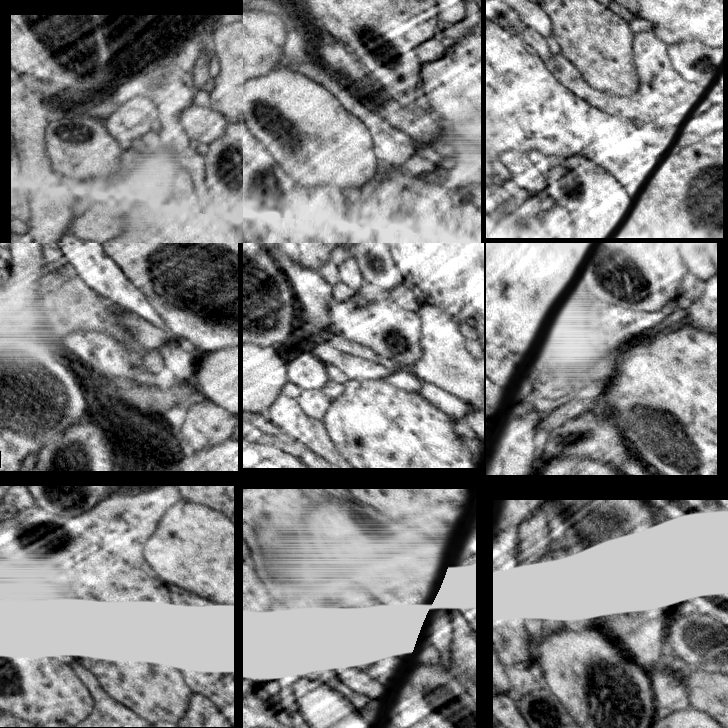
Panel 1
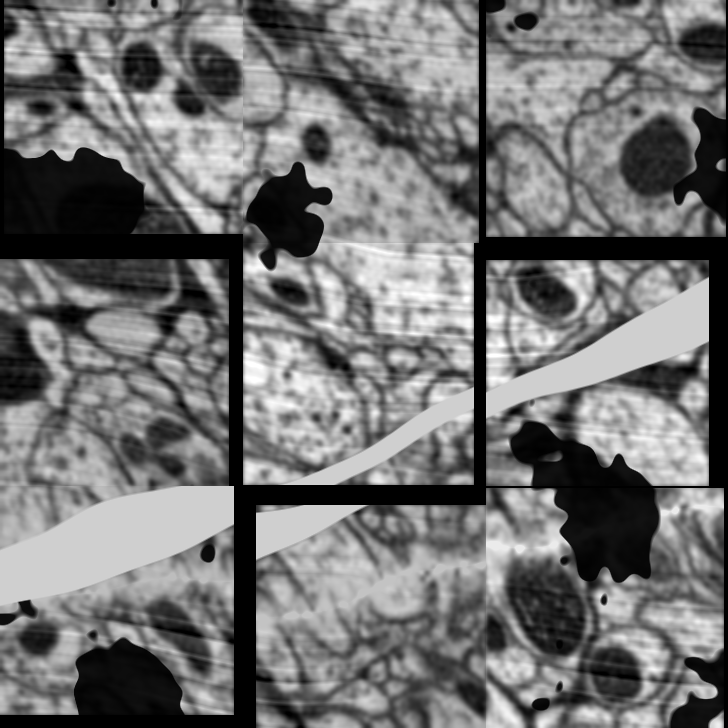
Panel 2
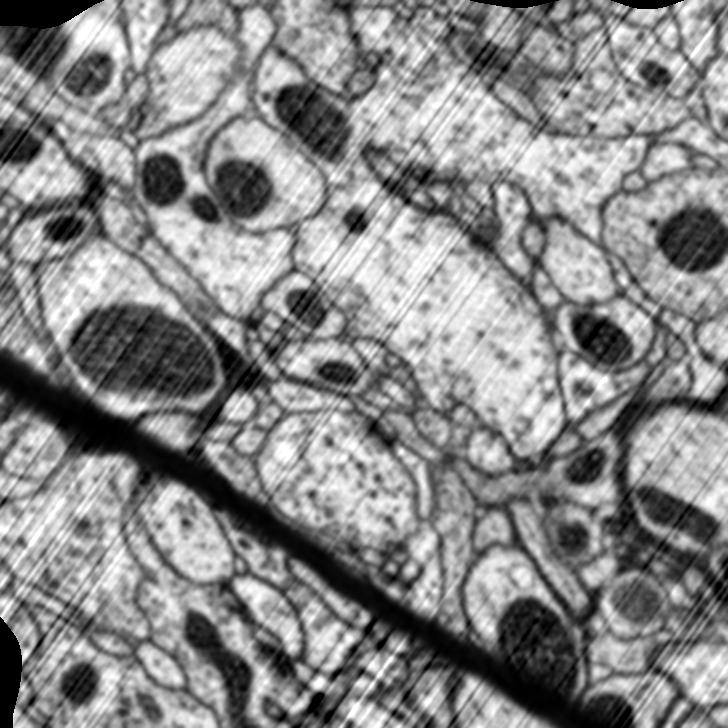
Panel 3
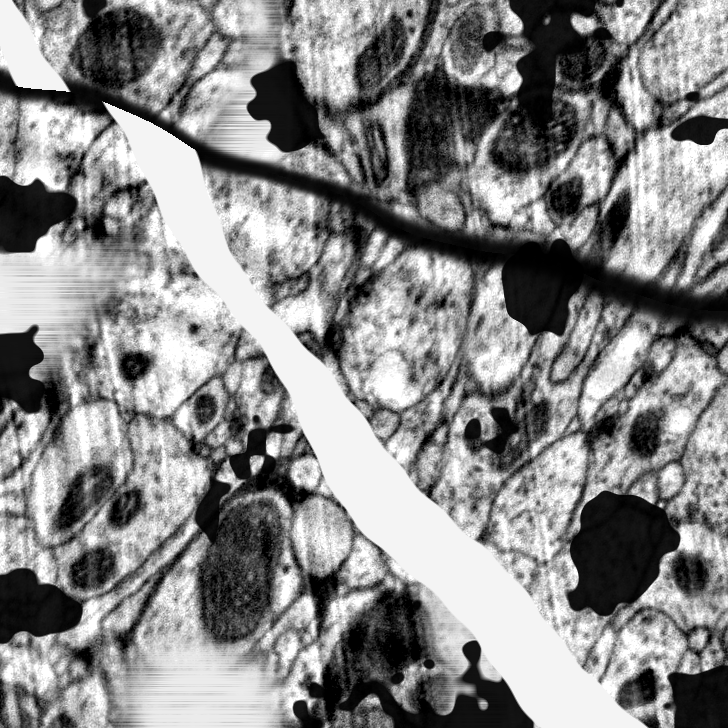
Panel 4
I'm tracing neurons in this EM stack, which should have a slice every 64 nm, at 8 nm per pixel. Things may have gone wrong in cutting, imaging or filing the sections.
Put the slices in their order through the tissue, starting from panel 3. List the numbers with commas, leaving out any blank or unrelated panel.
3, 2, 4, 1

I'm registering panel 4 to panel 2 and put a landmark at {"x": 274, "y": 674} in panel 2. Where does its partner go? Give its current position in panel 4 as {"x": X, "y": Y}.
{"x": 629, "y": 364}

